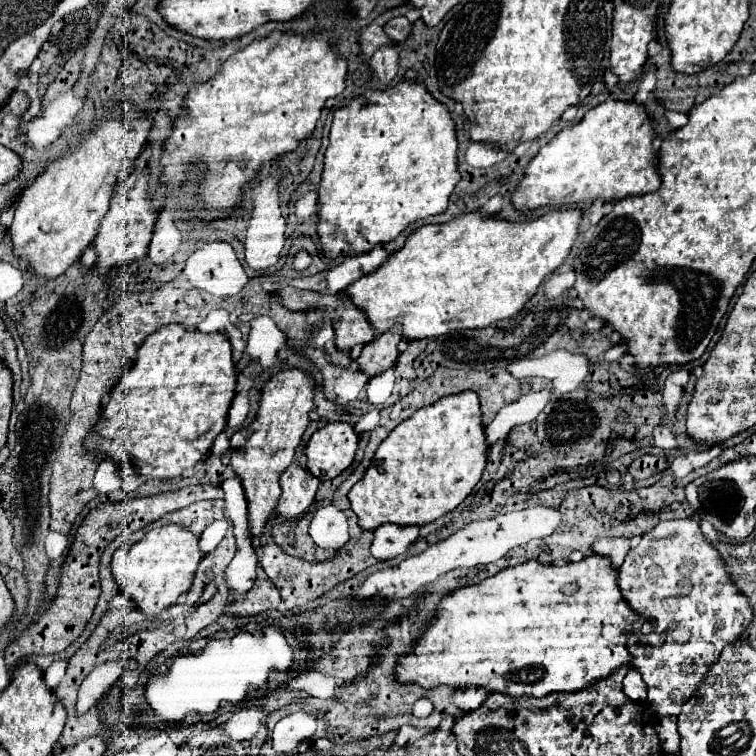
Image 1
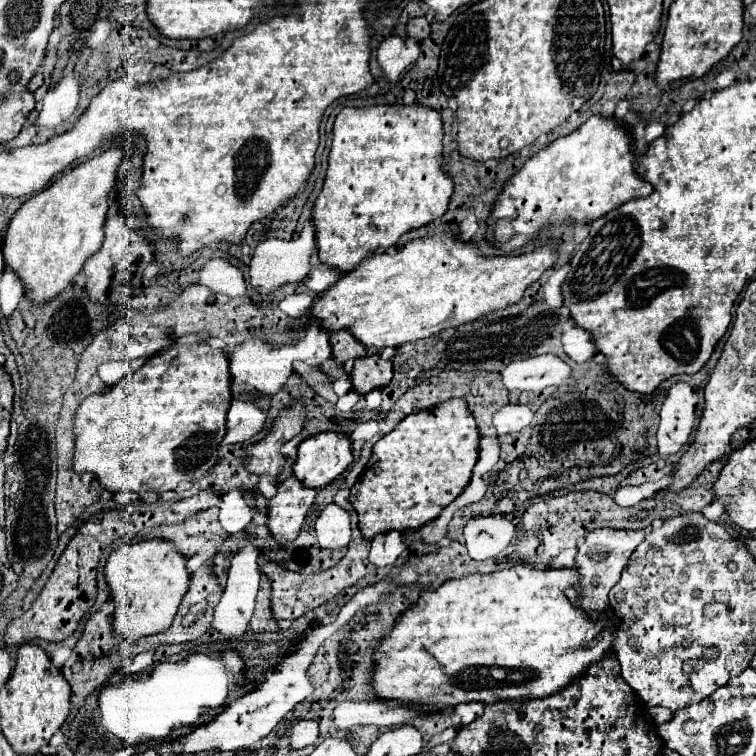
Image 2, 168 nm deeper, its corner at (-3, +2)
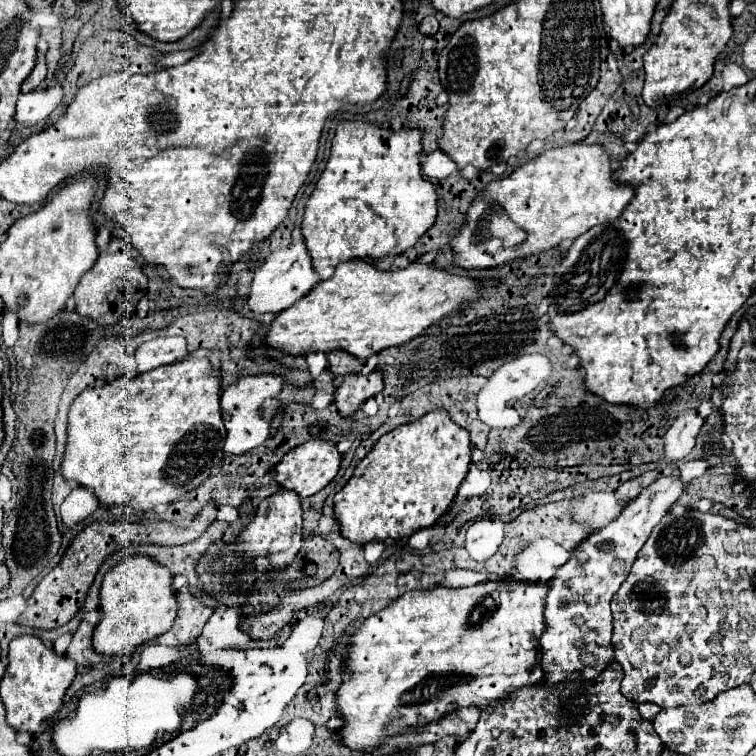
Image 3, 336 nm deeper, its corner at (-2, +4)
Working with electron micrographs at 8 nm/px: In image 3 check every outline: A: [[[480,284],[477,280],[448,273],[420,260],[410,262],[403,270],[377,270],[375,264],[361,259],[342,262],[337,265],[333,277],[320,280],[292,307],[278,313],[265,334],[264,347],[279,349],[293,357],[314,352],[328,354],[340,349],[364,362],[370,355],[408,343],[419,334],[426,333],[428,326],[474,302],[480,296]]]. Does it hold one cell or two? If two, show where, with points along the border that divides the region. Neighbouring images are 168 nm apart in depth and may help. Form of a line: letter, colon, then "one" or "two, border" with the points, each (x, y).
A: one

